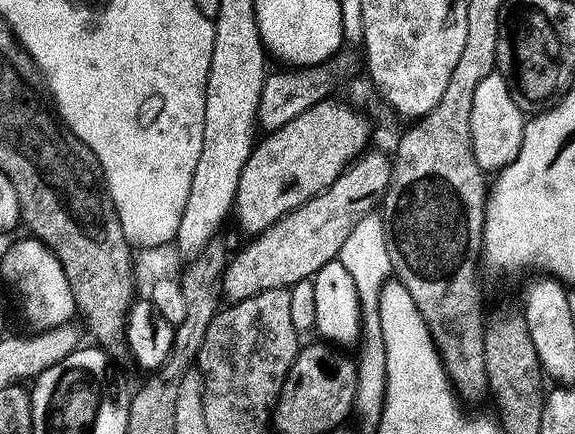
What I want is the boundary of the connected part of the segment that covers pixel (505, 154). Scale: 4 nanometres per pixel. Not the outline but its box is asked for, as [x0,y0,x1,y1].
[471,70,526,174]

